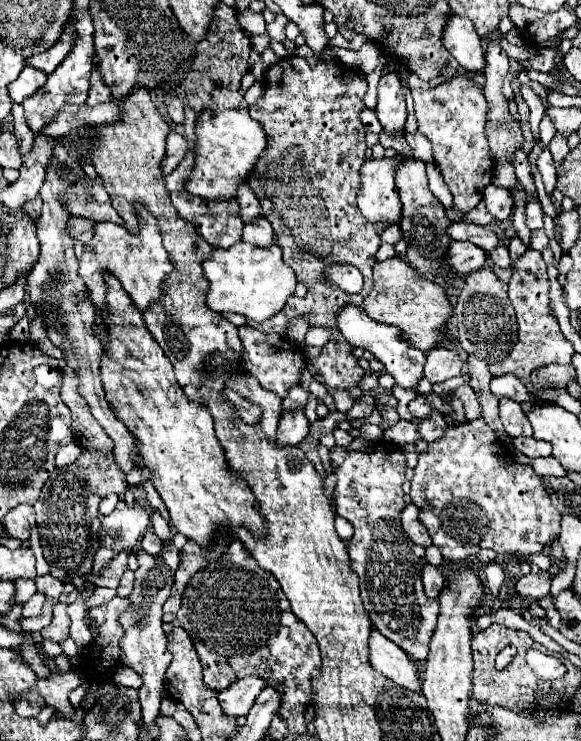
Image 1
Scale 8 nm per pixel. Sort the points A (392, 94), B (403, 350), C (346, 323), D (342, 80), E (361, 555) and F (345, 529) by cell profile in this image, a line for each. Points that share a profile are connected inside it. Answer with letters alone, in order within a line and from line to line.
A
B C
D
E
F

